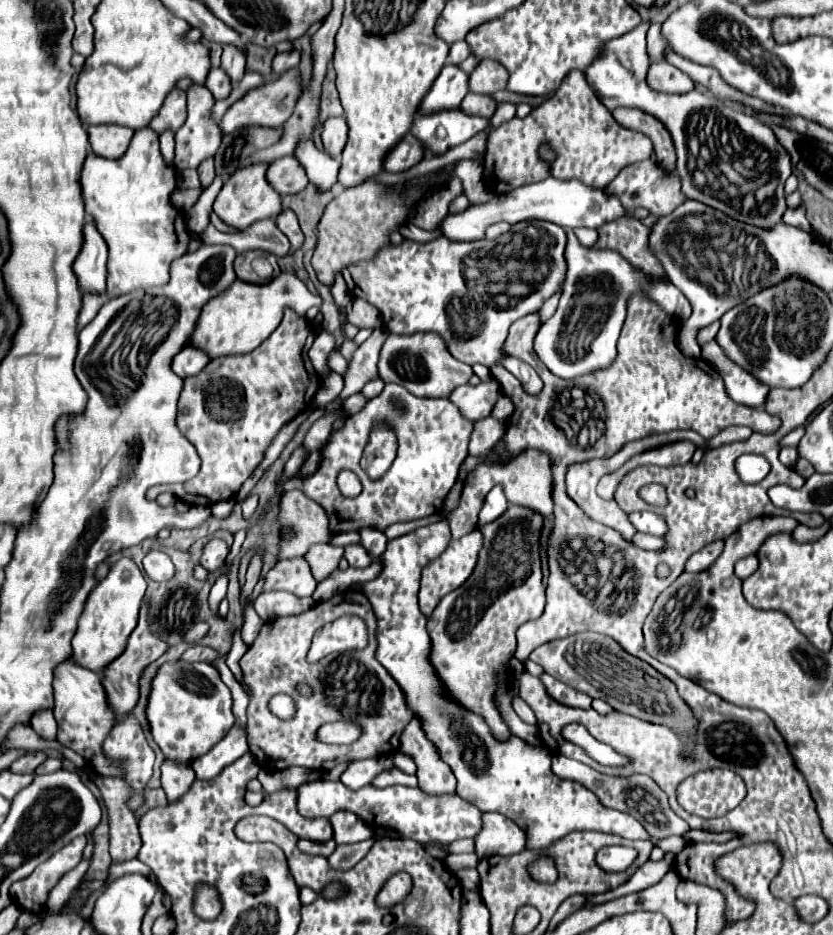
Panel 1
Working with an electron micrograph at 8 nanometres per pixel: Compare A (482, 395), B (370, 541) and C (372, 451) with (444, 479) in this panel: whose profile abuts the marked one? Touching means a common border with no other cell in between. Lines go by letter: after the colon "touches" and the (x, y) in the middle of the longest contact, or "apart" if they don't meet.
A: touches (459, 410)
B: touches (372, 527)
C: touches (367, 444)

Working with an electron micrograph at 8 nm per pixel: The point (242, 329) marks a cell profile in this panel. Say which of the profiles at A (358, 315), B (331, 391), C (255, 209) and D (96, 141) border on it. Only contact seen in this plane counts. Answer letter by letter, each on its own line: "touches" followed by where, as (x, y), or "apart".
A: apart
B: apart
C: apart
D: apart

